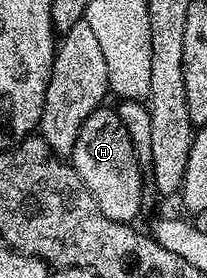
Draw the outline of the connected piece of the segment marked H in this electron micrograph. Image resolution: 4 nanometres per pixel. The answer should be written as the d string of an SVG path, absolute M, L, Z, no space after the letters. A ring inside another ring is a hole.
M101 108L94 110L84 120L80 128L80 136L76 136L76 144L68 155L74 170L80 176L80 180L88 188L92 200L113 222L133 223L138 210L143 209L142 183L143 167L139 166L132 140L128 140L128 132L124 132L124 124L120 124L120 116L117 109Z

